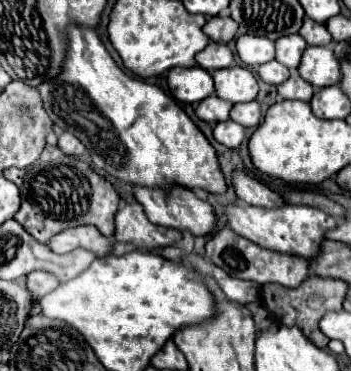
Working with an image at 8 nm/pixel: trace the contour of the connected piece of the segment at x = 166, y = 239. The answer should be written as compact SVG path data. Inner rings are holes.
M139 202L125 204L115 214L115 240L131 242L141 250L157 250L173 246L183 238L179 230L151 224Z

